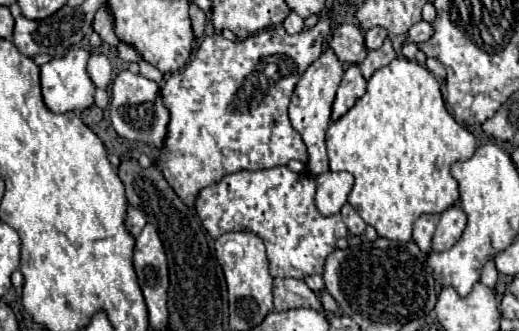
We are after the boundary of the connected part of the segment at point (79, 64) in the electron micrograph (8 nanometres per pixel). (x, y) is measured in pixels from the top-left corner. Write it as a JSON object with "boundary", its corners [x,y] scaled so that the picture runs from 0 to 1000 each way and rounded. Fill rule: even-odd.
{"boundary":[[[139,142],[127,154],[127,166],[96,178],[77,202],[77,263],[81,263],[81,293],[89,323],[100,341],[131,341],[131,335],[162,335],[181,311],[181,251],[173,227],[166,221],[166,190],[170,190],[173,160],[158,142]]]}

